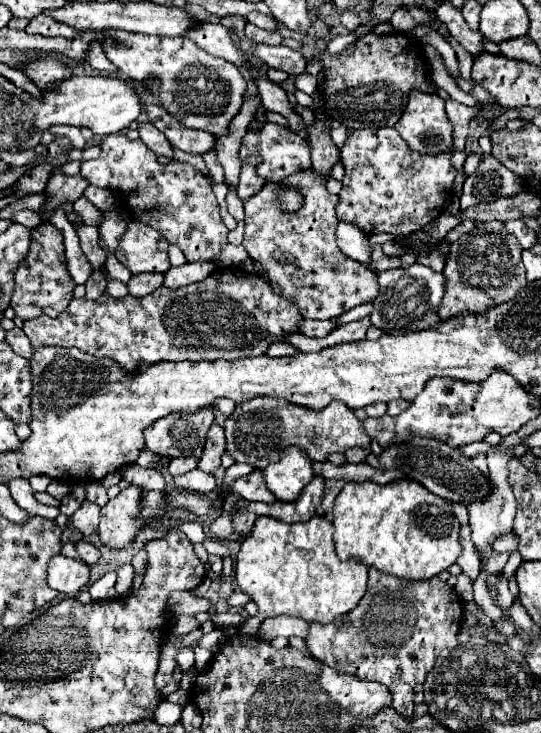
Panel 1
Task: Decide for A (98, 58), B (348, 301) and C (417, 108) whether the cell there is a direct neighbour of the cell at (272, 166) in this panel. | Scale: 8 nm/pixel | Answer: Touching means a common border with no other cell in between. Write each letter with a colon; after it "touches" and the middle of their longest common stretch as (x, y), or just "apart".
A: apart
B: touches (288, 176)
C: apart

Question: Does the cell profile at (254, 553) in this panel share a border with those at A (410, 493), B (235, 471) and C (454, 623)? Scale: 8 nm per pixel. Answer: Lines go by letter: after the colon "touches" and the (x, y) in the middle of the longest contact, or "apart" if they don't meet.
A: touches (336, 552)
B: apart
C: touches (351, 609)

